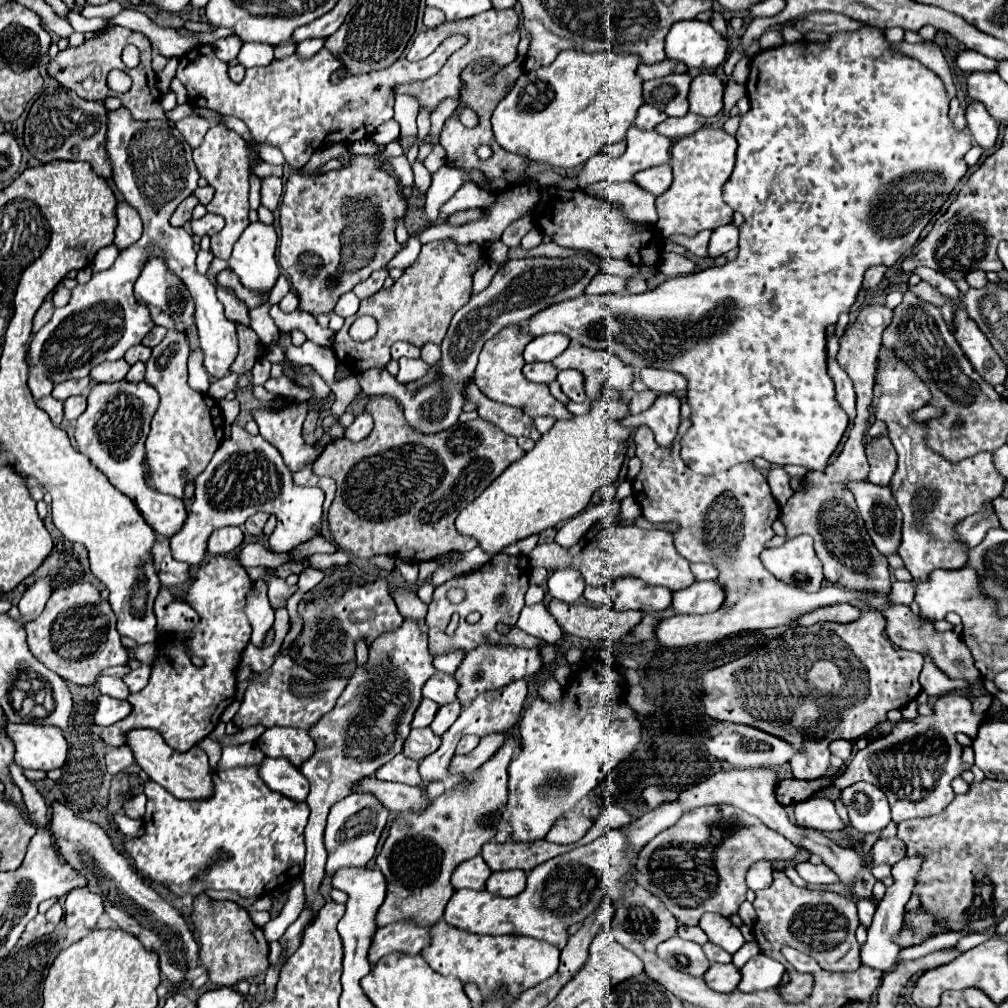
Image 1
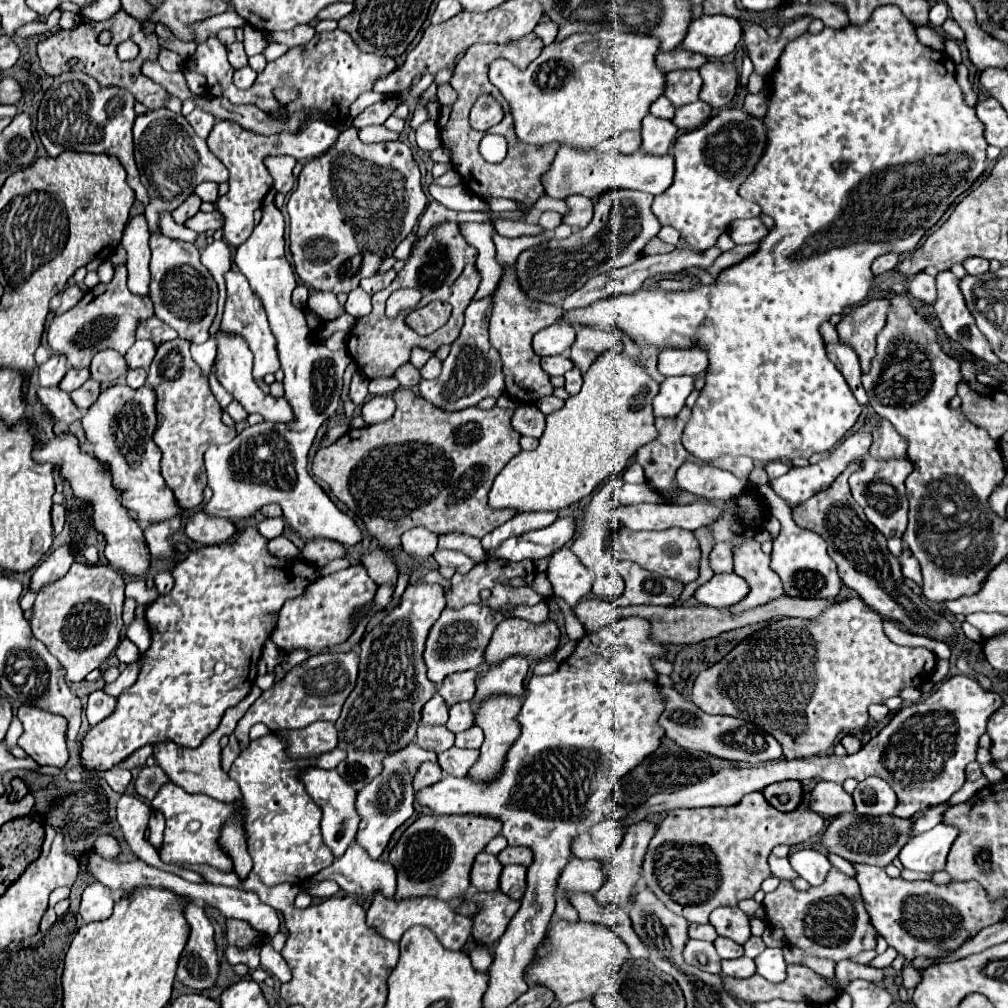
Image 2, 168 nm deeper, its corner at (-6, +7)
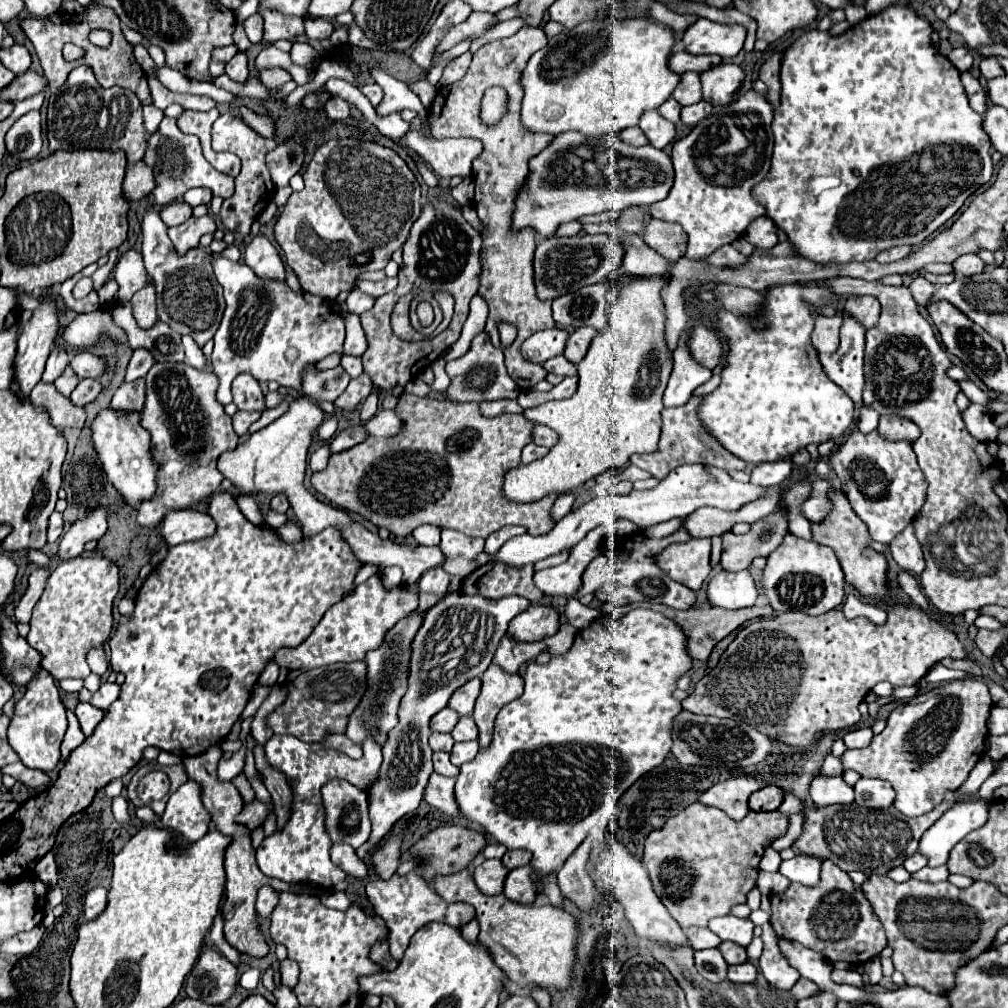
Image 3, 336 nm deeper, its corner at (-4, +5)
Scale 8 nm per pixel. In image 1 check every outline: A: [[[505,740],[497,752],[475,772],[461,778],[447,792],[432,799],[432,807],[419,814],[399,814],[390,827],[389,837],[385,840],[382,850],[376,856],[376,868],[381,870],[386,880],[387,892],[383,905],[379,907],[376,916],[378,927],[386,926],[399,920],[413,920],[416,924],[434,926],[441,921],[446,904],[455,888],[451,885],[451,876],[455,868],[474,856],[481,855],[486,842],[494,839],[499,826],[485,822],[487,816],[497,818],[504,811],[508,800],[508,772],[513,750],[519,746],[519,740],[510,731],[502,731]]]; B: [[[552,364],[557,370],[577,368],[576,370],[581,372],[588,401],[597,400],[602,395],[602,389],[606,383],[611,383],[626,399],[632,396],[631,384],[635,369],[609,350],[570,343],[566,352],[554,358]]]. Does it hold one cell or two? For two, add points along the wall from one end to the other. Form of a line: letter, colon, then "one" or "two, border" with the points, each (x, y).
A: one
B: one

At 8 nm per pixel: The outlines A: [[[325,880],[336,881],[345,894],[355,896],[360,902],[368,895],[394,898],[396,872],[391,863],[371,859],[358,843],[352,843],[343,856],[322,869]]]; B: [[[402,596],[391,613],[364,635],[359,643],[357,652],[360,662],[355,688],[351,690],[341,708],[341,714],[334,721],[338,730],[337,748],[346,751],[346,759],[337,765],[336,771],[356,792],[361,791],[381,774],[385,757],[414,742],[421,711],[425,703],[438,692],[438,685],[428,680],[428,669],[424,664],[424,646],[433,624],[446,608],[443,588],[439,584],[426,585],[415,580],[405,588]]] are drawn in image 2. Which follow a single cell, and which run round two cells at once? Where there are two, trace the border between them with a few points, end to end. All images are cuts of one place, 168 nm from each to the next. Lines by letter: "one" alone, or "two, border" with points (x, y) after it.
A: one
B: one

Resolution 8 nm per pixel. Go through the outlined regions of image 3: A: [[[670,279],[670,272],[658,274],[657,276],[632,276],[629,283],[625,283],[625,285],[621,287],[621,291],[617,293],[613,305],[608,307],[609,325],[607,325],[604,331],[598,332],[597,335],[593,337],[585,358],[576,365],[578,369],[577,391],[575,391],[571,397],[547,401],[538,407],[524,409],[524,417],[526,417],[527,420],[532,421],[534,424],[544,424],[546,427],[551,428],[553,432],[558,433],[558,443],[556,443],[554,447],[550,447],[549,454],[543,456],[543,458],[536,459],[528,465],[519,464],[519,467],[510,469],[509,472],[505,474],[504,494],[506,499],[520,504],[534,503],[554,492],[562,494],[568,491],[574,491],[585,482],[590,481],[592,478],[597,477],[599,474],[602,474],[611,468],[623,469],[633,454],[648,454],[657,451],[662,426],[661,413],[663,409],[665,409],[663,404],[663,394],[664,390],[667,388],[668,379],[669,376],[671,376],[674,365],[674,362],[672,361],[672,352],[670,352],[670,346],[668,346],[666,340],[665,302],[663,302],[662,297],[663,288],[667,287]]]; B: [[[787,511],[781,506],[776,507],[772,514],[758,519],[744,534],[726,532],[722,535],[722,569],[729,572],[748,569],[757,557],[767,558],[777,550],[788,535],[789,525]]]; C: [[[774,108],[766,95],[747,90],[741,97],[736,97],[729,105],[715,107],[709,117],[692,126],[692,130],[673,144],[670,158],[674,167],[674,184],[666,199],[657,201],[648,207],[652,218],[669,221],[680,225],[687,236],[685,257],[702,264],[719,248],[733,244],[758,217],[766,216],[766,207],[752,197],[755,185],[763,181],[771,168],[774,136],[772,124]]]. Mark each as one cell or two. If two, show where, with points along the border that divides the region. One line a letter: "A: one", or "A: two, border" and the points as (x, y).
A: one
B: one
C: one

